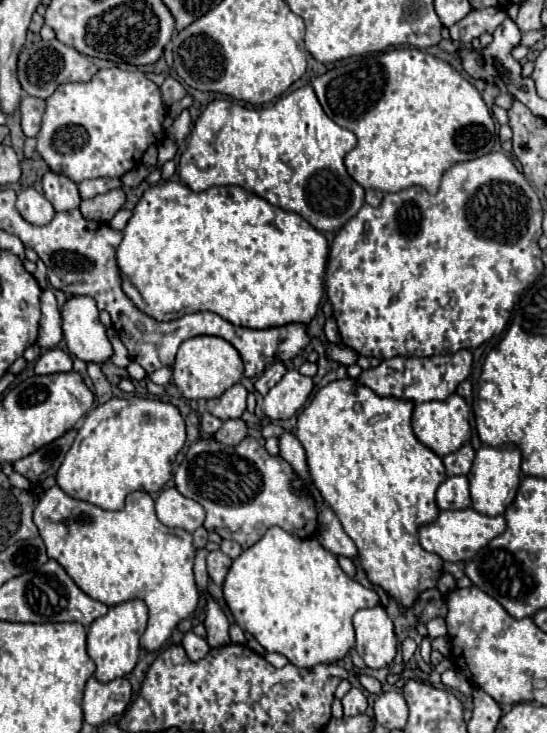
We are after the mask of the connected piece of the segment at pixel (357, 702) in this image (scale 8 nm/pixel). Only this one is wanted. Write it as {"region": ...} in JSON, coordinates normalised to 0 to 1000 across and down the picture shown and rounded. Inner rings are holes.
{"region":[[[644,939],[629,952],[625,952],[625,963],[629,963],[629,977],[651,977],[669,971],[673,966],[673,955],[665,950],[662,941]]]}

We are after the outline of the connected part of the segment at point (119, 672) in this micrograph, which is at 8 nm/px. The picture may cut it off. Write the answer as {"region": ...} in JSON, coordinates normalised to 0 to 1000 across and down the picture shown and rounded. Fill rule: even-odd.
{"region":[[[234,819],[212,824],[197,832],[194,840],[176,843],[161,857],[161,895],[176,903],[176,925],[183,930],[201,930],[223,925],[245,914],[256,900],[256,868],[267,859],[271,829],[263,819]],[[252,829],[252,835],[249,835]]]}

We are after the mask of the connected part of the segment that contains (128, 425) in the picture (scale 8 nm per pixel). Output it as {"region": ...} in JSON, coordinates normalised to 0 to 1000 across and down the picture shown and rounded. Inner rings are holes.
{"region":[[[205,543],[150,573],[106,647],[106,663],[132,679],[190,696],[227,693],[238,671],[289,671],[314,649],[314,630],[340,603],[340,578],[311,548],[274,543]]]}

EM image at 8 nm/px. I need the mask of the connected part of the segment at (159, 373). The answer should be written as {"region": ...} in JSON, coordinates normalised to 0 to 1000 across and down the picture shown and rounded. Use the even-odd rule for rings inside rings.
{"region":[[[300,499],[300,502],[285,505],[285,508],[278,508],[271,516],[274,516],[282,524],[307,524],[311,516],[314,516],[314,502]]]}

